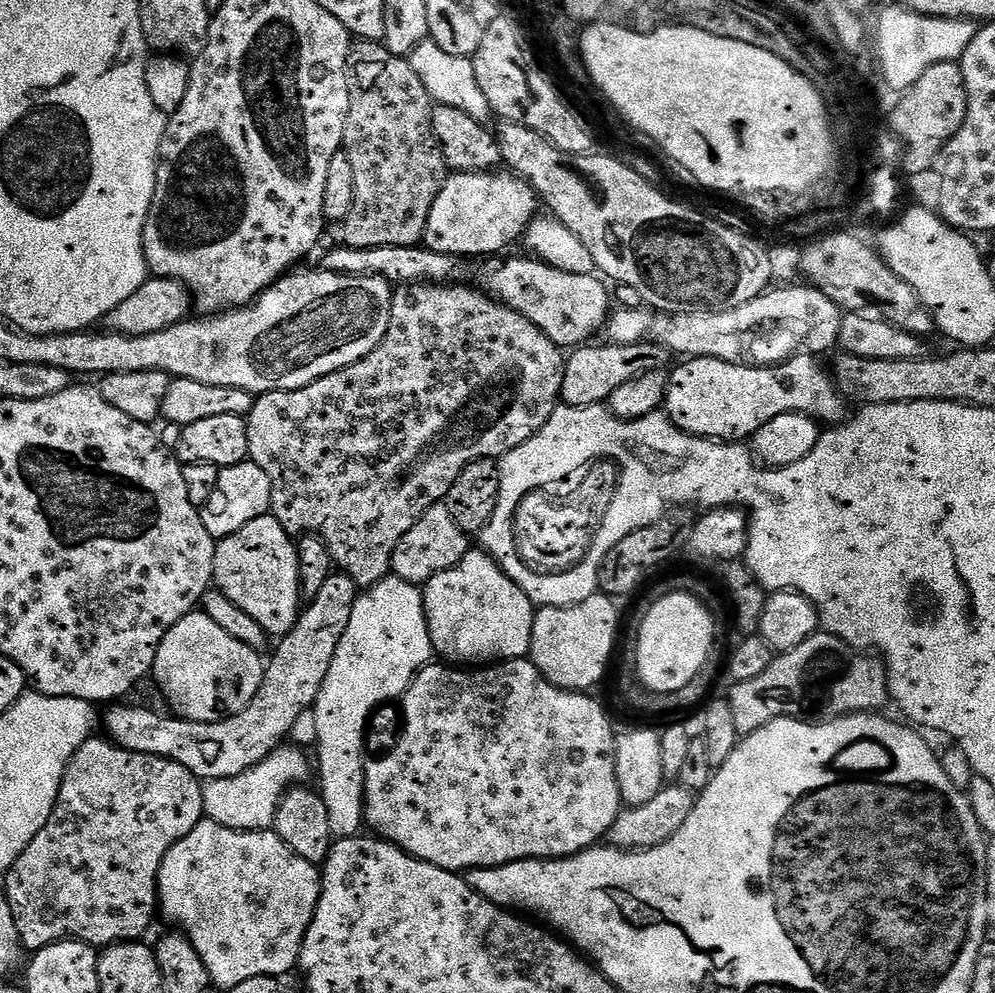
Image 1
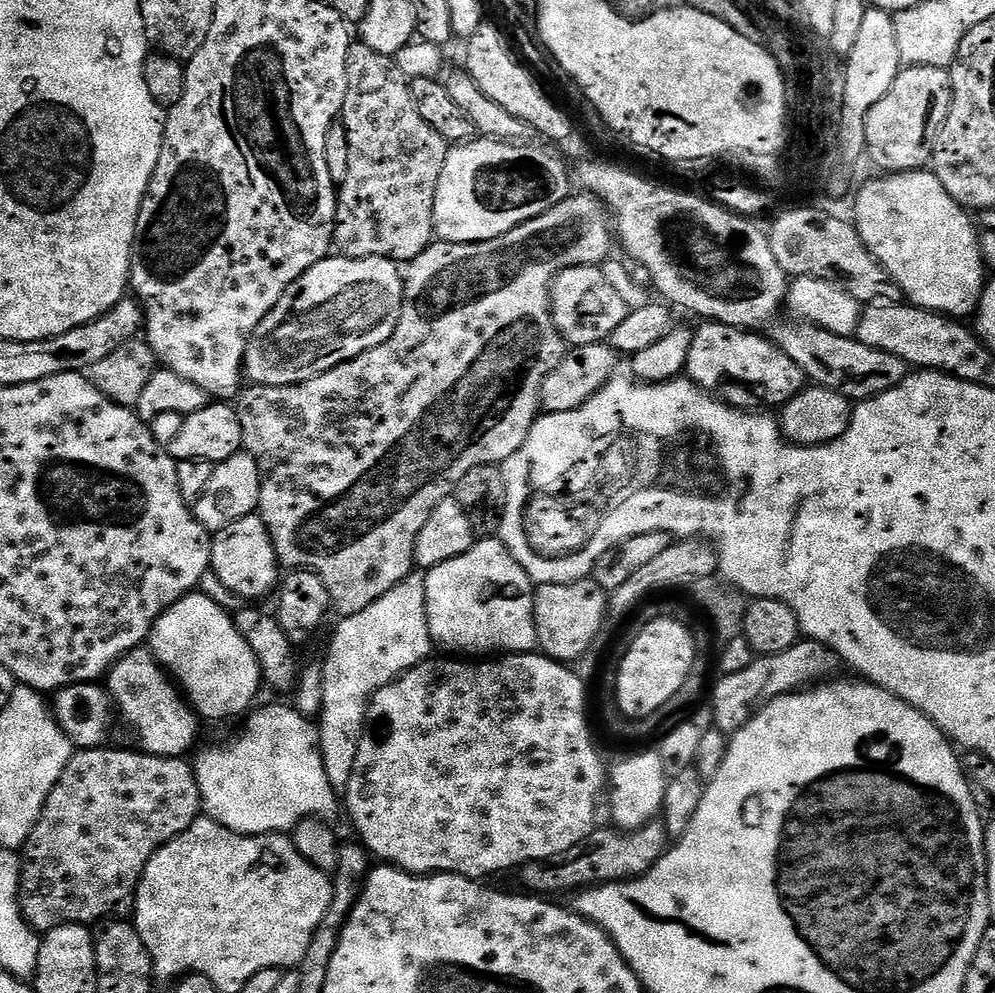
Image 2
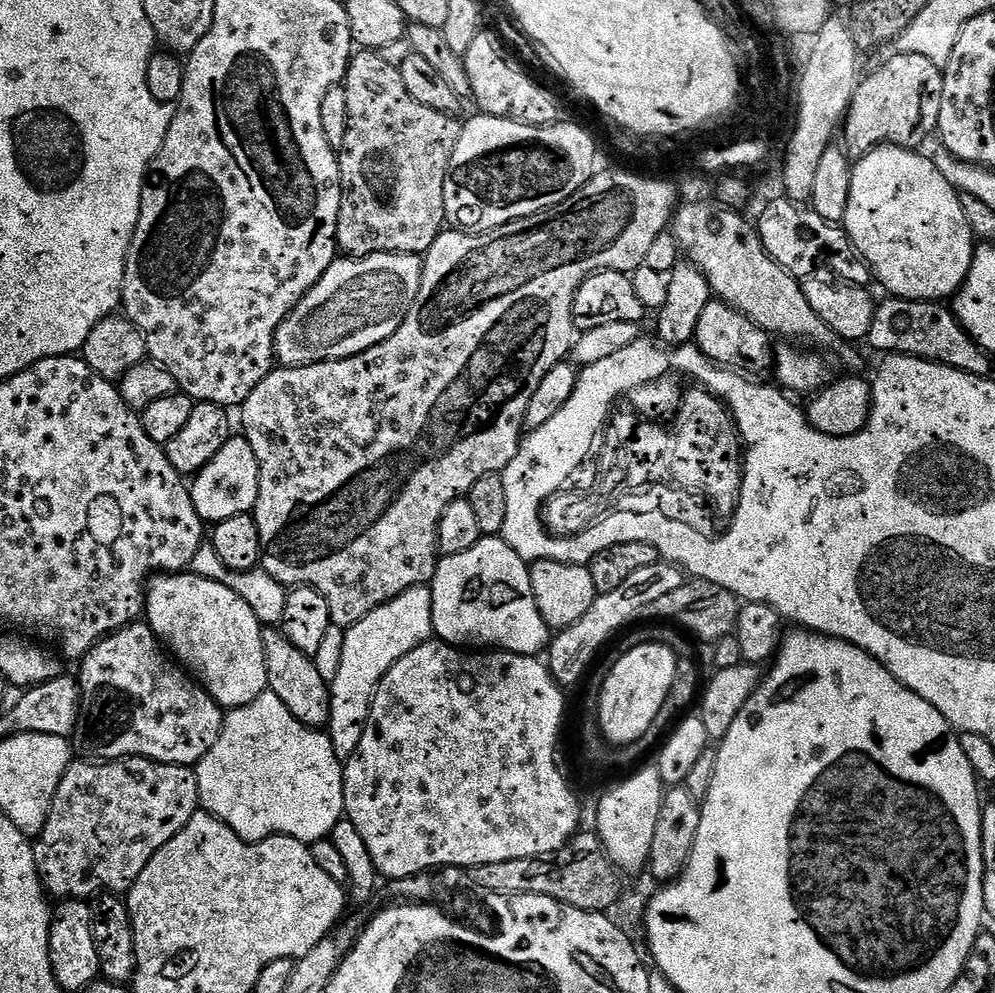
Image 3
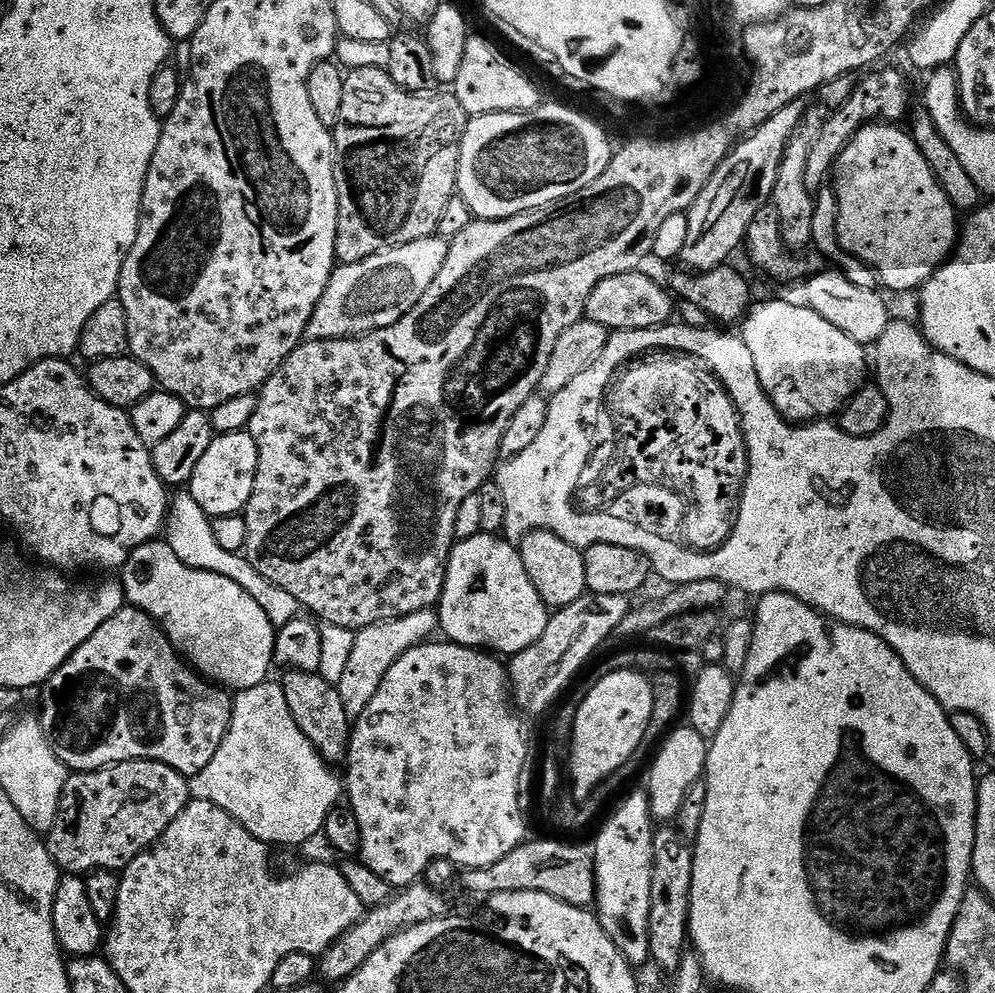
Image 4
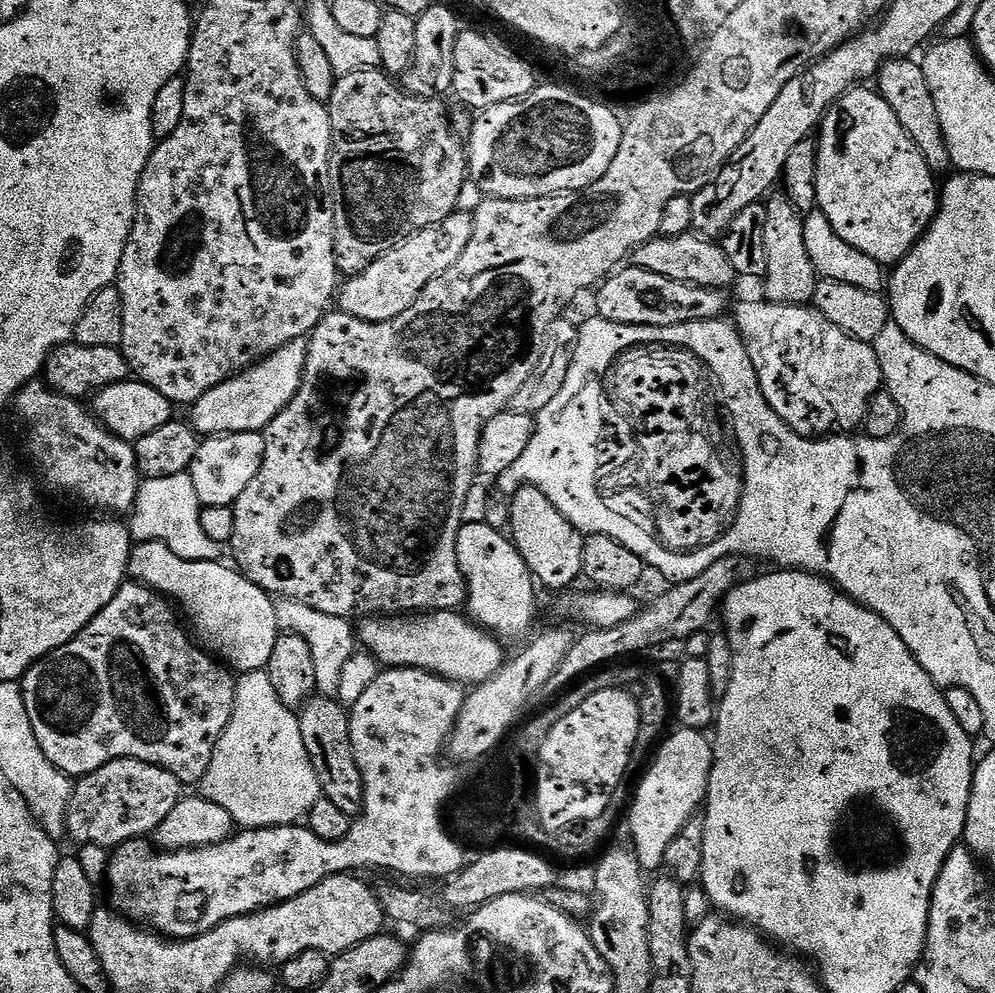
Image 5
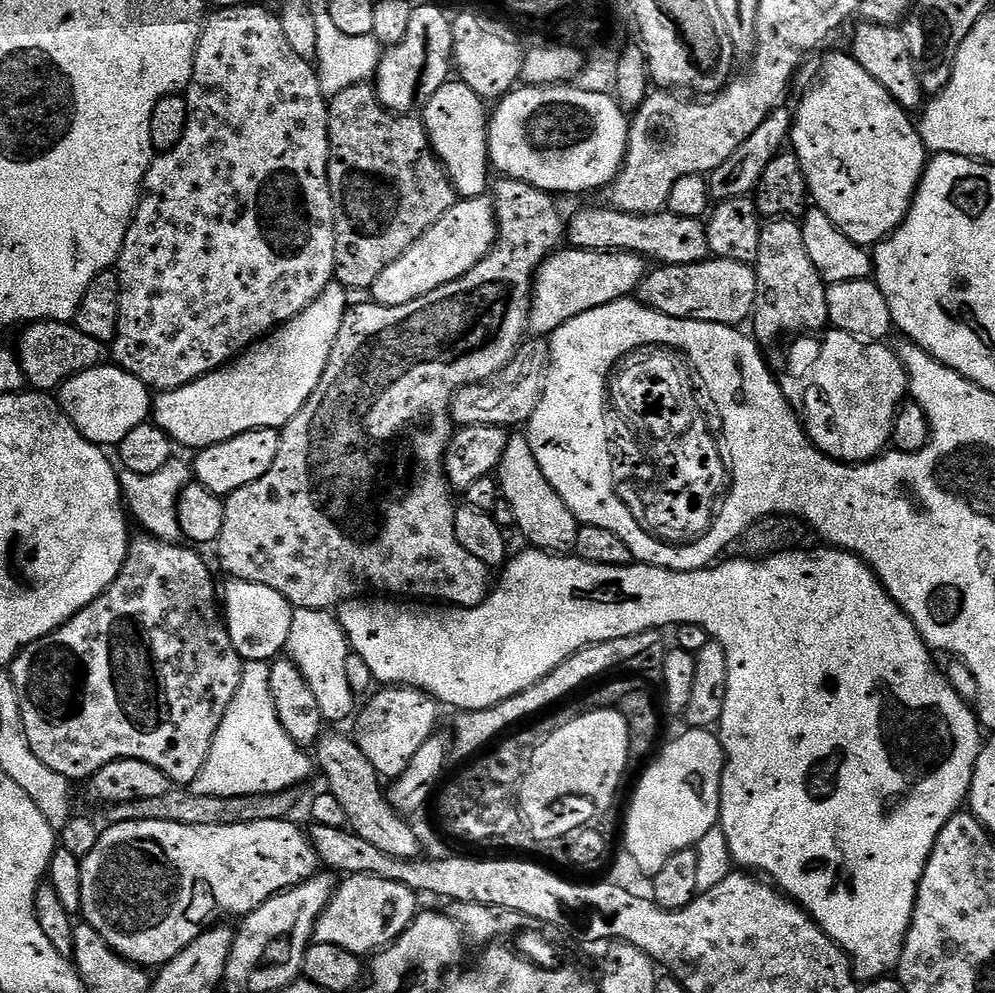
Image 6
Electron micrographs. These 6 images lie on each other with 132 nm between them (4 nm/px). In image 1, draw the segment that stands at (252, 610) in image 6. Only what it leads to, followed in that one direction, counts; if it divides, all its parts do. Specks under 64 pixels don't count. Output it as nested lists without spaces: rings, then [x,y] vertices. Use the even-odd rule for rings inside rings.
[[[203,610],[186,614],[162,638],[151,675],[173,713],[194,722],[218,722],[241,712],[262,686],[265,661],[261,653],[230,638]]]

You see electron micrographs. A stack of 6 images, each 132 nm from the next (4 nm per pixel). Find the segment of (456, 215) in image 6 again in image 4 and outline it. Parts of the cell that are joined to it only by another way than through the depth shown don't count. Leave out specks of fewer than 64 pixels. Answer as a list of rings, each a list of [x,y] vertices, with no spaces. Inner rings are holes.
[[[427,236],[418,238],[418,242],[388,248],[357,264],[340,264],[326,286],[326,294],[322,294],[322,298],[310,318],[306,333],[307,339],[338,338],[341,340],[347,336],[364,336],[368,332],[382,330],[386,326],[394,326],[394,322],[402,319],[416,305],[418,298],[422,298],[422,294],[426,294],[426,290],[430,290],[430,282],[434,282],[434,278],[438,278],[442,265],[446,263],[448,246],[449,241],[445,237]]]

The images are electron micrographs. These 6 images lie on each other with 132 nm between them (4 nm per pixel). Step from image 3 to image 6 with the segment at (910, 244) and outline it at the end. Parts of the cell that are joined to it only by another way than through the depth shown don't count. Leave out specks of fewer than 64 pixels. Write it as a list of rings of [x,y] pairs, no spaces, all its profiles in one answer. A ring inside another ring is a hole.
[[[847,51],[825,58],[820,84],[814,85],[794,108],[790,148],[802,166],[811,203],[822,209],[846,238],[861,246],[875,246],[887,240],[904,221],[916,197],[916,187],[924,173],[926,149],[919,127],[908,116],[911,115],[905,108],[898,106]]]

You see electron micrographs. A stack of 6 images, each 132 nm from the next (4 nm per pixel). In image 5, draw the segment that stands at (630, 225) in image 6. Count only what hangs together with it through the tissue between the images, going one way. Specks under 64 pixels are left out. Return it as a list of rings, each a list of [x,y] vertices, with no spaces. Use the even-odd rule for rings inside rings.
[[[693,230],[677,236],[657,235],[647,240],[642,246],[632,251],[631,263],[642,270],[651,270],[653,274],[662,274],[662,278],[674,278],[674,282],[697,284],[703,288],[731,289],[731,284],[738,280],[730,258],[726,258],[723,243],[712,238],[705,238]]]

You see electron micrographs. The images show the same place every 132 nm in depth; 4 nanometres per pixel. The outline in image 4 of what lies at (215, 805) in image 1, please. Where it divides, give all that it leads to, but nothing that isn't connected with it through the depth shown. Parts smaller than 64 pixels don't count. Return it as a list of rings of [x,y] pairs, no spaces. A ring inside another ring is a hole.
[[[265,682],[258,686],[250,686],[250,690],[242,690],[235,693],[232,701],[232,721],[228,727],[226,738],[222,738],[222,746],[218,746],[218,754],[214,754],[214,758],[210,762],[210,766],[206,766],[206,770],[202,770],[198,775],[191,777],[188,781],[188,791],[191,799],[201,800],[202,802],[214,802],[222,810],[226,810],[226,814],[230,814],[240,825],[250,834],[254,834],[254,838],[258,838],[264,844],[275,846],[275,844],[304,844],[307,840],[312,840],[315,836],[319,837],[324,831],[324,823],[326,822],[326,814],[331,808],[337,807],[341,803],[340,800],[340,784],[342,788],[342,780],[335,776],[333,765],[327,764],[320,757],[320,752],[312,745],[310,738],[306,738],[306,734],[302,734],[302,730],[298,730],[298,722],[294,722],[294,714],[290,714],[290,706],[286,706],[286,694],[284,693],[283,683]]]

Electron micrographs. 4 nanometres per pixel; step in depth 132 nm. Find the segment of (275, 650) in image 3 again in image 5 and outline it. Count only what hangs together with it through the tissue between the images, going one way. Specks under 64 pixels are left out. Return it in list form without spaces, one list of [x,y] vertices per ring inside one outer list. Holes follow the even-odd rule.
[[[321,696],[312,697],[299,711],[302,742],[306,742],[306,754],[310,754],[310,762],[318,774],[318,782],[323,799],[334,802],[342,810],[342,814],[356,818],[364,807],[364,774],[358,770],[358,762],[354,758],[354,746],[350,742],[350,712],[339,700]]]

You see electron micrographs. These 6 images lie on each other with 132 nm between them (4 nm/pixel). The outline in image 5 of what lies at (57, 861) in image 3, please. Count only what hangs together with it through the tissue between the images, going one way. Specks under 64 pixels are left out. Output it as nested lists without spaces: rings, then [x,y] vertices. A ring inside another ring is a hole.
[[[115,760],[75,781],[66,814],[67,839],[76,840],[77,845],[97,844],[103,848],[115,850],[121,844],[129,844],[132,840],[151,837],[156,827],[166,818],[166,814],[170,814],[170,810],[174,810],[174,806],[181,799],[180,779],[170,774],[170,770],[141,760]]]

